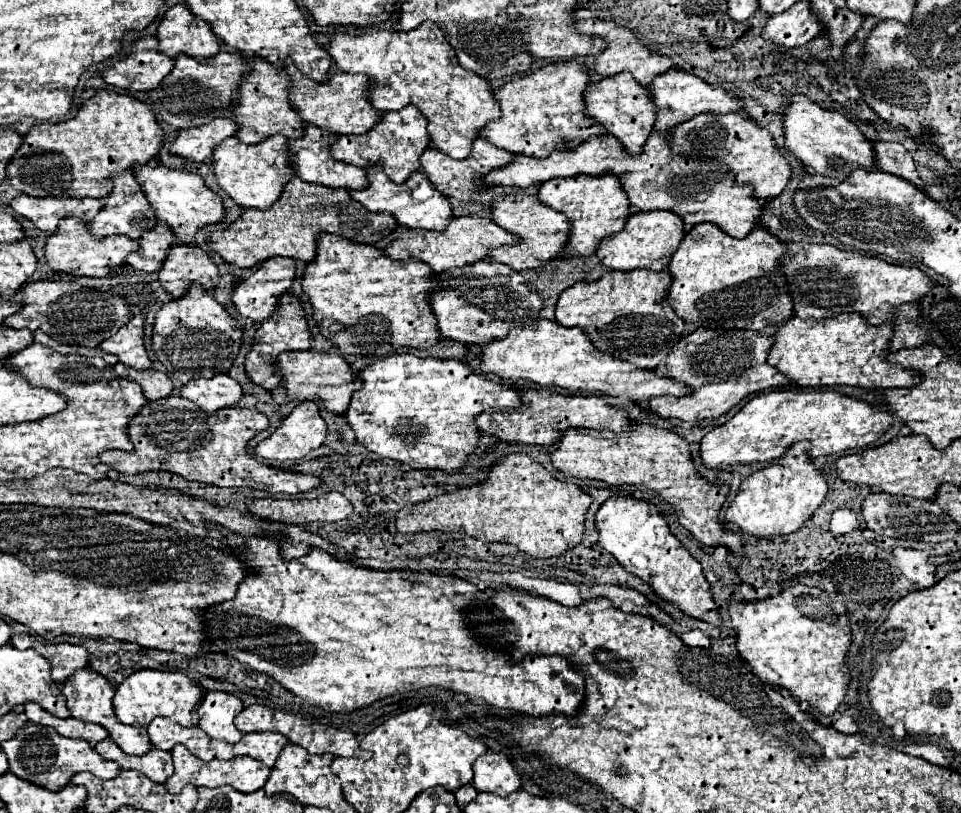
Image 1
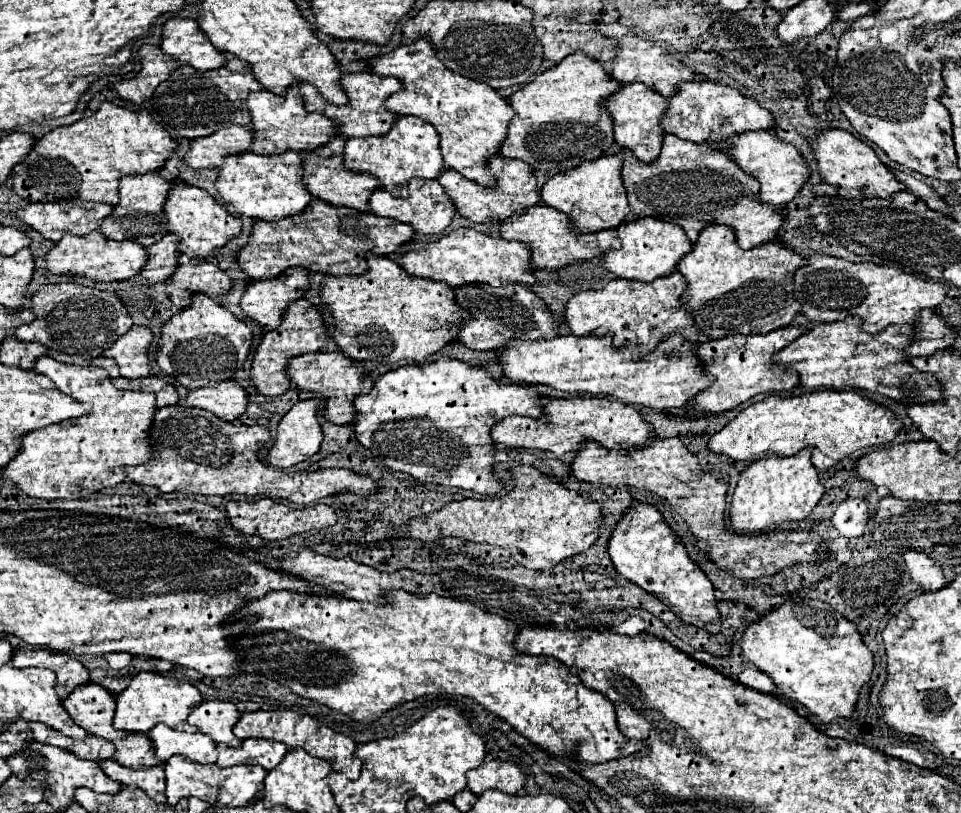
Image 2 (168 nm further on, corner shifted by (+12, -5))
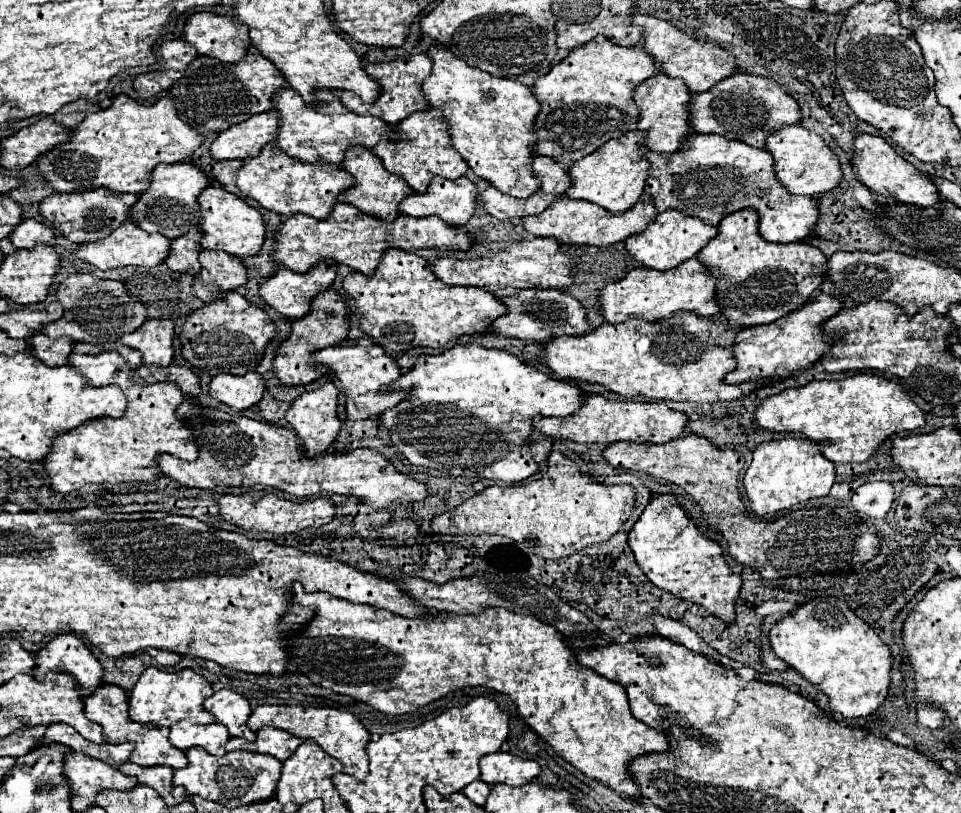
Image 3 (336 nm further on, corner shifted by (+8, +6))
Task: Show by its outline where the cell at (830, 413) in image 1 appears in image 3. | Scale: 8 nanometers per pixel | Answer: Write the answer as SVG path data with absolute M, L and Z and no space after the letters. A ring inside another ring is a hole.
M852 375L842 381L812 381L798 389L786 389L766 397L754 411L754 423L766 431L794 433L810 441L828 441L824 455L834 463L866 461L878 445L900 431L920 429L924 413L894 381L878 375Z

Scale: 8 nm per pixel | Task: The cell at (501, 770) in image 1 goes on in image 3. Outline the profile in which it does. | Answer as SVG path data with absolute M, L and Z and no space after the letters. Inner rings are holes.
M498 751L494 755L484 755L480 761L480 779L488 785L506 783L512 787L520 787L530 783L540 773L540 767L532 759L522 759L512 753Z

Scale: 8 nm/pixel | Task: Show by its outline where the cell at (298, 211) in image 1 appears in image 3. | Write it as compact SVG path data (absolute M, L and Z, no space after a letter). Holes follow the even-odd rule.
M336 203L332 213L318 221L310 215L296 213L284 219L278 225L276 237L274 237L274 249L272 259L280 265L284 265L290 271L306 273L310 267L314 267L322 259L332 259L336 263L348 265L364 275L372 275L382 259L382 251L386 249L404 249L414 251L422 247L434 247L434 249L468 249L472 245L472 239L458 227L452 227L444 223L440 217L410 217L410 215L398 215L394 221L380 221L372 215L362 213L358 207L350 203Z

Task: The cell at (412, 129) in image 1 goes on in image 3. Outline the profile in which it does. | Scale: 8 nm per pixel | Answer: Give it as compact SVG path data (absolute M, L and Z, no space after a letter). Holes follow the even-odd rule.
M436 109L412 113L404 121L392 125L392 131L398 133L398 135L406 135L406 139L382 137L382 141L376 147L372 147L372 153L384 161L384 167L390 173L402 177L408 185L412 185L414 191L424 193L434 175L458 179L466 173L468 165L456 153L456 149L452 147L452 141L450 141L450 135L448 135L448 125L442 121L442 117Z

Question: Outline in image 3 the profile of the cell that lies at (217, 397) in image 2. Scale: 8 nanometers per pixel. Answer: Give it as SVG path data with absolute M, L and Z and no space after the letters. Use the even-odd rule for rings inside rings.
M256 371L246 375L216 375L208 385L208 393L234 411L244 411L262 399L264 379Z

